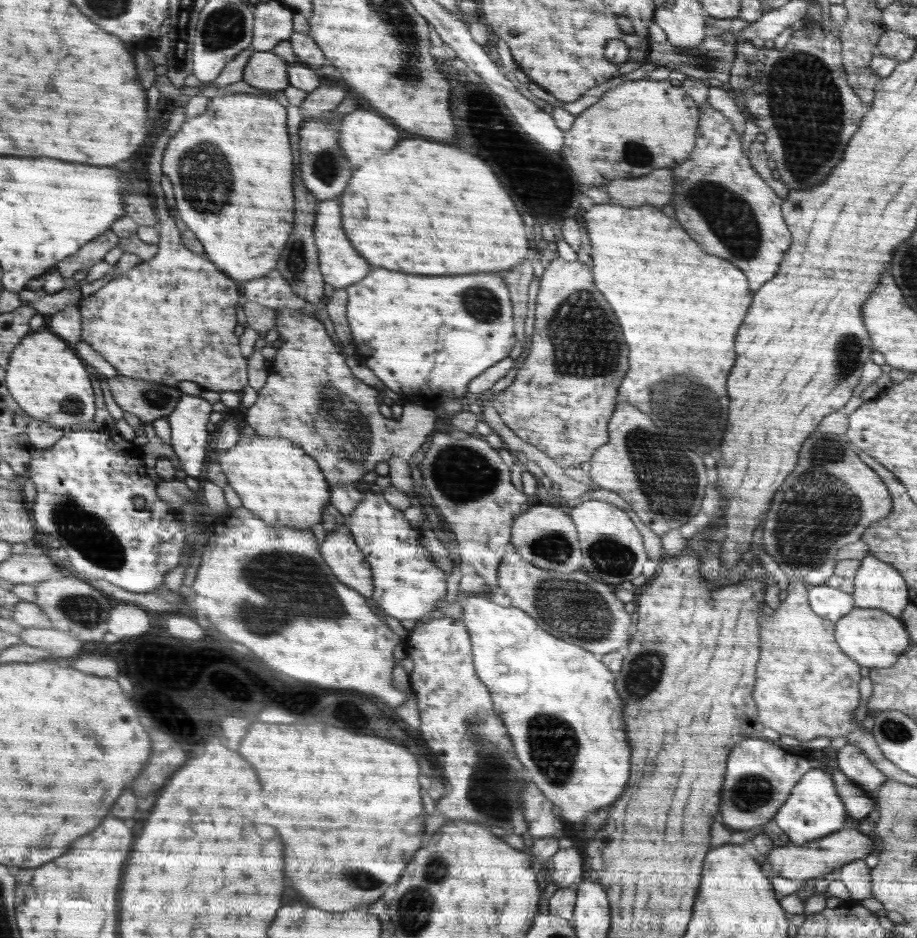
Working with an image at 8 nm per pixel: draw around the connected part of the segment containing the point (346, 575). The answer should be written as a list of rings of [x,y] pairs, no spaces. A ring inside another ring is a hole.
[[[347,524],[330,531],[322,543],[322,552],[334,574],[366,597],[372,597],[374,586],[370,565],[356,545]]]

